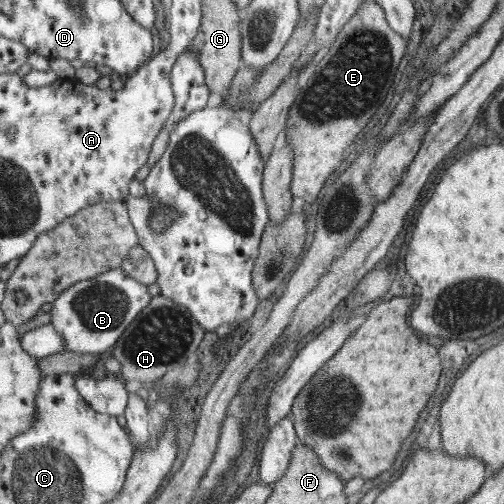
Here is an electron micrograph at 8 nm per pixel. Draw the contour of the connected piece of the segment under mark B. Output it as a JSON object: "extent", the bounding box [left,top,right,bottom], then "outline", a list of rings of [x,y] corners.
{"extent":[50,268,153,354],"outline":[[[123,268],[104,272],[99,276],[75,283],[59,295],[50,310],[50,323],[65,336],[65,349],[81,354],[112,354],[117,341],[127,327],[149,306],[153,297],[147,284],[129,276]]]}

